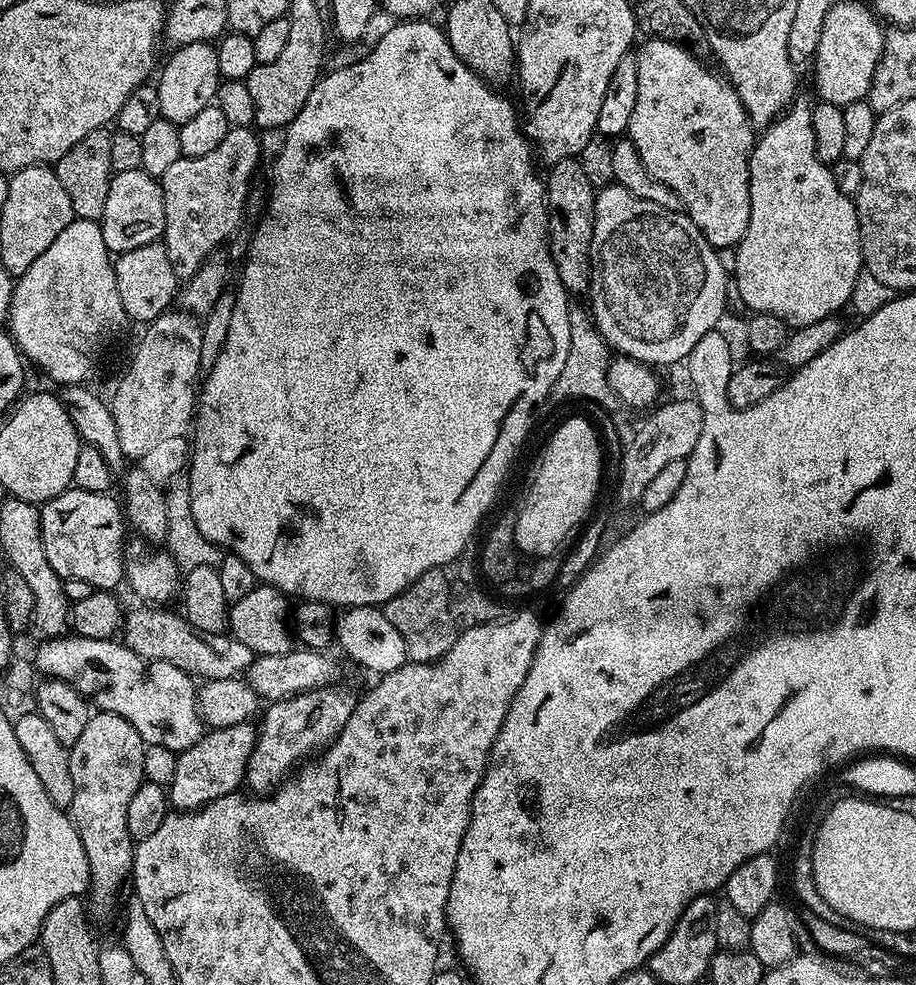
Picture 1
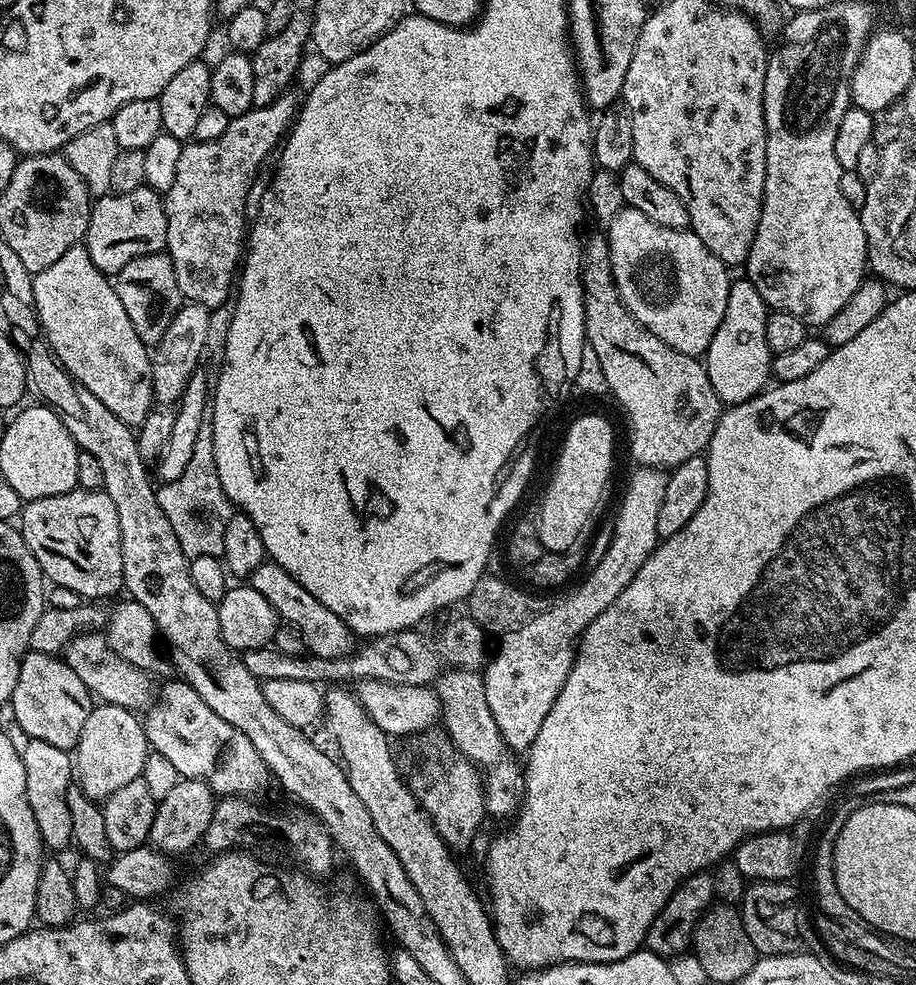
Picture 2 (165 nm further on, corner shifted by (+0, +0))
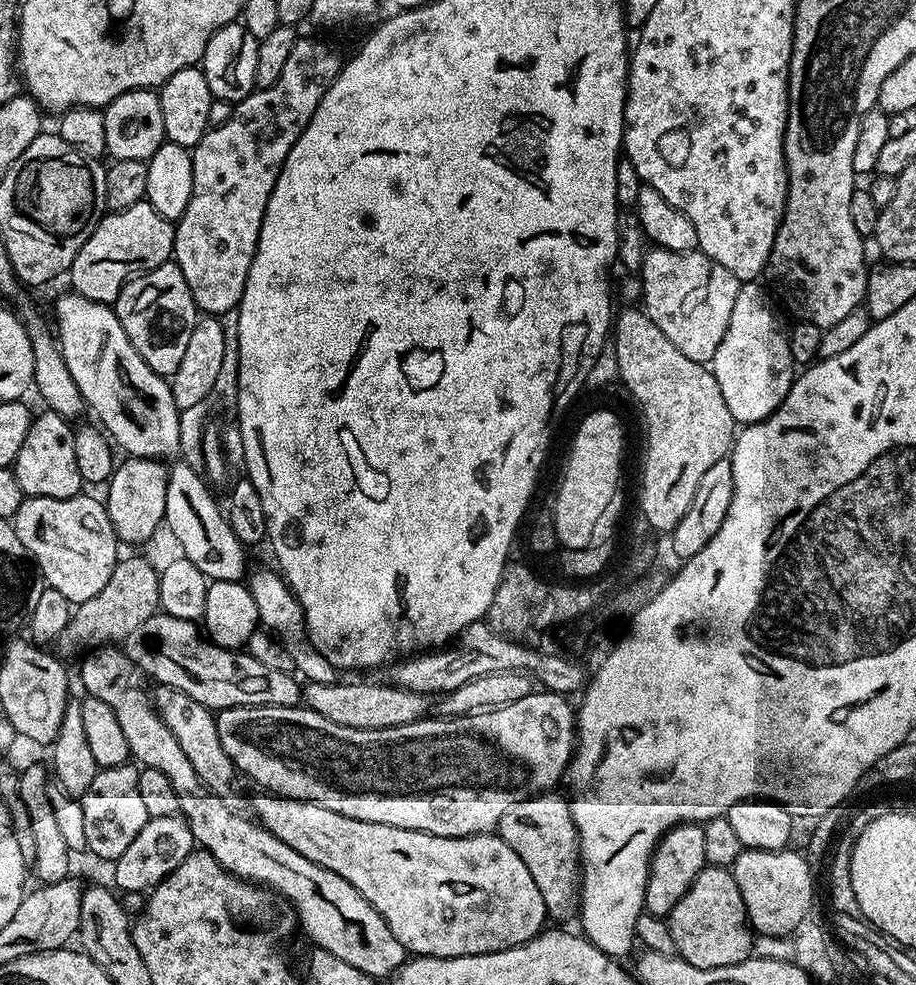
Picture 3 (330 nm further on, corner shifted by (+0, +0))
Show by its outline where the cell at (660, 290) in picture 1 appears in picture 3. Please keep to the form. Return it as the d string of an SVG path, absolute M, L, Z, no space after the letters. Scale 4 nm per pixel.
M655 246L645 251L638 275L644 291L642 308L654 326L658 326L690 362L711 365L714 350L718 350L718 342L722 342L722 334L726 334L726 326L730 326L730 313L742 281L702 251L671 252Z

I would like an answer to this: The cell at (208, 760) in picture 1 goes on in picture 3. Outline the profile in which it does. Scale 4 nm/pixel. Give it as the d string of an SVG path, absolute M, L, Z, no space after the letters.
M175 814L151 817L146 822L146 826L142 826L142 830L138 830L138 838L134 838L134 842L130 842L126 854L122 854L115 860L117 884L115 887L121 893L147 893L157 884L161 884L193 850L192 831L183 816Z

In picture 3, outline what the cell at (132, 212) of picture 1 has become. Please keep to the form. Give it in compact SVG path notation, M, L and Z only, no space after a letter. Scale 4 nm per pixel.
M147 199L121 212L109 211L98 222L94 234L86 238L82 250L78 250L70 269L71 287L79 296L99 304L115 305L122 286L126 286L133 276L169 263L175 237L173 221L158 214Z

